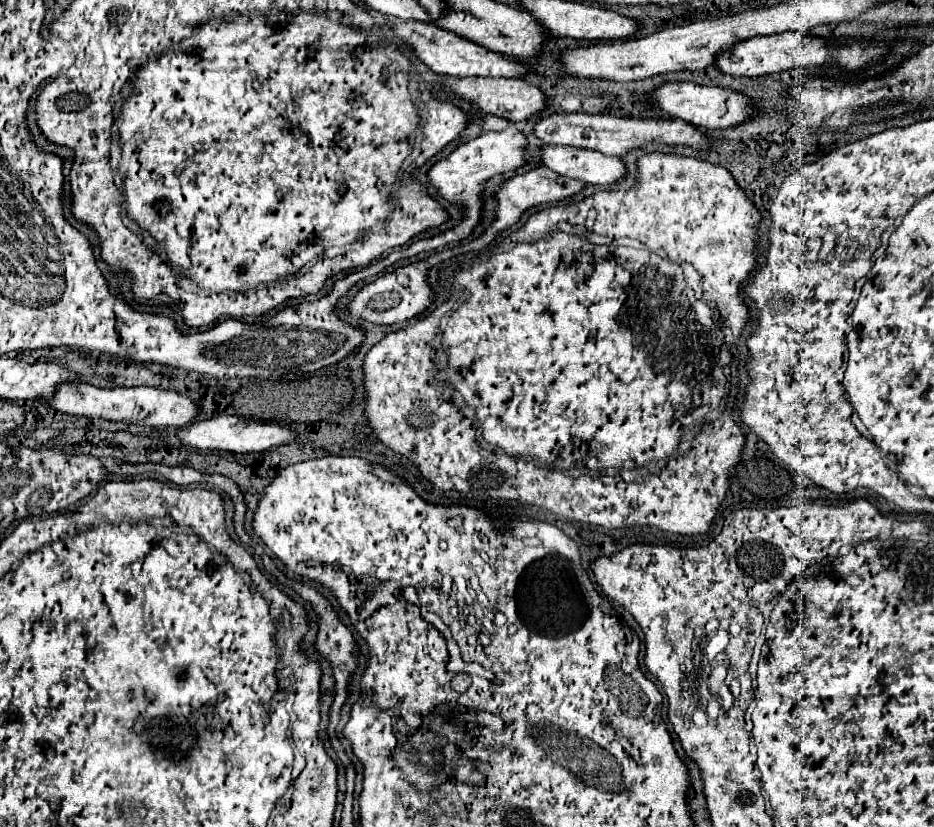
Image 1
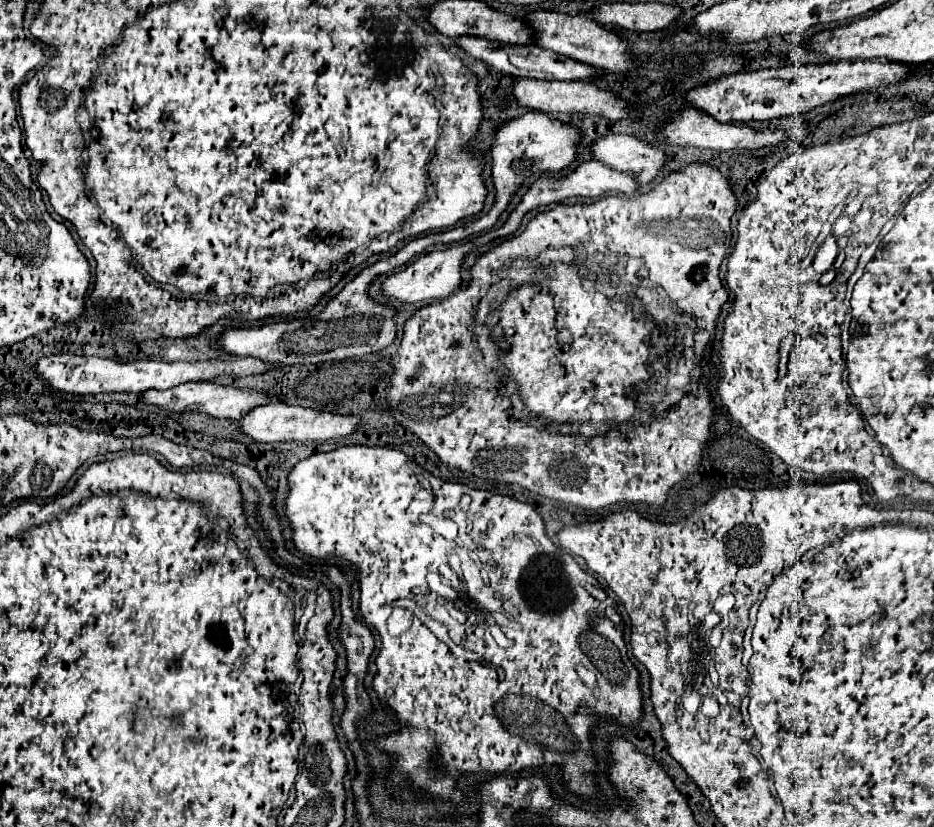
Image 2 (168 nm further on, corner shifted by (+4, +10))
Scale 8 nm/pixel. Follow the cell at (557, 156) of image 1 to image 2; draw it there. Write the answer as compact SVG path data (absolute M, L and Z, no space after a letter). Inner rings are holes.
M609 134L593 144L593 160L599 160L615 170L631 170L641 184L653 182L669 156L655 144L635 136Z

